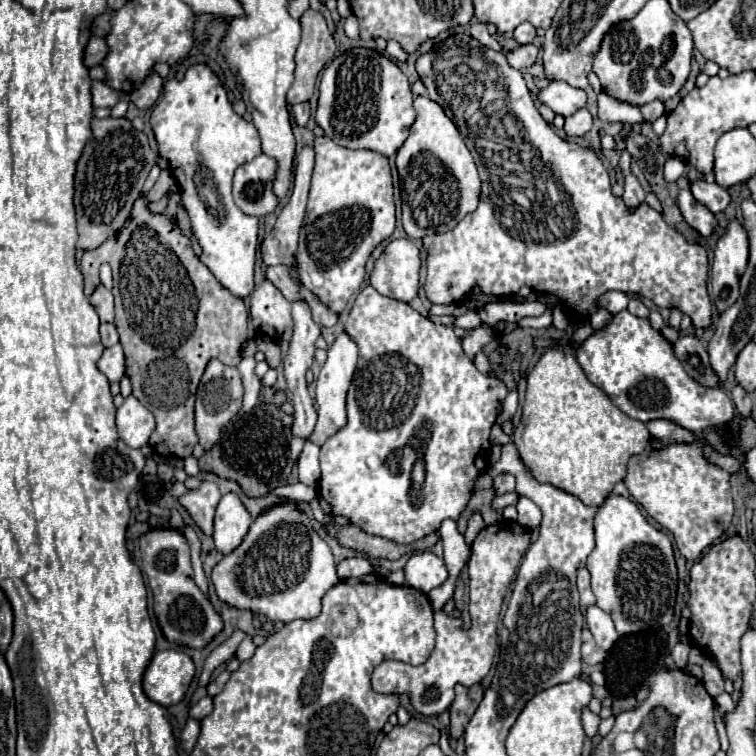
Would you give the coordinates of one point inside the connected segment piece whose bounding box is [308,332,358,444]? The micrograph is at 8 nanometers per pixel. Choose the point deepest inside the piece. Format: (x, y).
(332, 383)

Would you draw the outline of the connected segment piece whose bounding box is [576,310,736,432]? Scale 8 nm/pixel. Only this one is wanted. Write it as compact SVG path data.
M628 310L618 312L604 330L586 338L576 350L576 358L588 380L602 388L624 414L640 422L668 418L688 430L700 432L712 424L734 420L736 410L730 396L722 388L706 388L690 378L672 354L672 344L652 330L648 318L638 318Z

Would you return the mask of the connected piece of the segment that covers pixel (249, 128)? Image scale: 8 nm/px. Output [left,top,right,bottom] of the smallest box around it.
[150,64,260,298]

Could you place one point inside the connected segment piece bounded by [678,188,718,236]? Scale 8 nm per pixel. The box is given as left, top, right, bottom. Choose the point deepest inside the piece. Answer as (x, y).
(697, 215)

